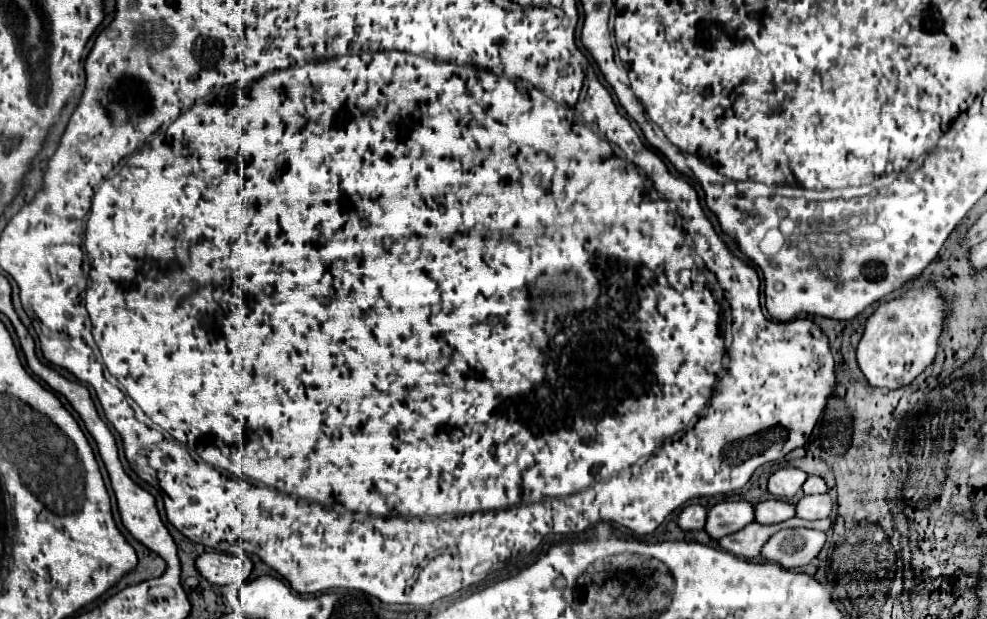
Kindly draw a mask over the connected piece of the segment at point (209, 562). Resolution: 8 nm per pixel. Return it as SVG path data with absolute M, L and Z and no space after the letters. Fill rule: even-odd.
M203 553L197 557L195 561L197 571L213 585L231 585L235 583L241 575L243 581L249 577L253 563L251 559L245 555L243 559L237 555L227 555L227 553Z

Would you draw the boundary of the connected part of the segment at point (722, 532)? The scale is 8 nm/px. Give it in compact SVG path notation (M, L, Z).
M721 501L707 511L705 531L711 539L735 533L753 521L753 505L747 501Z

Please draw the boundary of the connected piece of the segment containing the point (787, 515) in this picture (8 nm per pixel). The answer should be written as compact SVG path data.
M781 499L761 501L755 505L755 521L757 523L781 523L793 517L793 505Z

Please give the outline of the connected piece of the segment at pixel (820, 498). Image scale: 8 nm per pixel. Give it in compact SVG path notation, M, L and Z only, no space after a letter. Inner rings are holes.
M805 495L795 505L795 517L825 519L825 517L831 515L831 509L833 509L833 501L831 501L829 495L811 495L811 497Z

